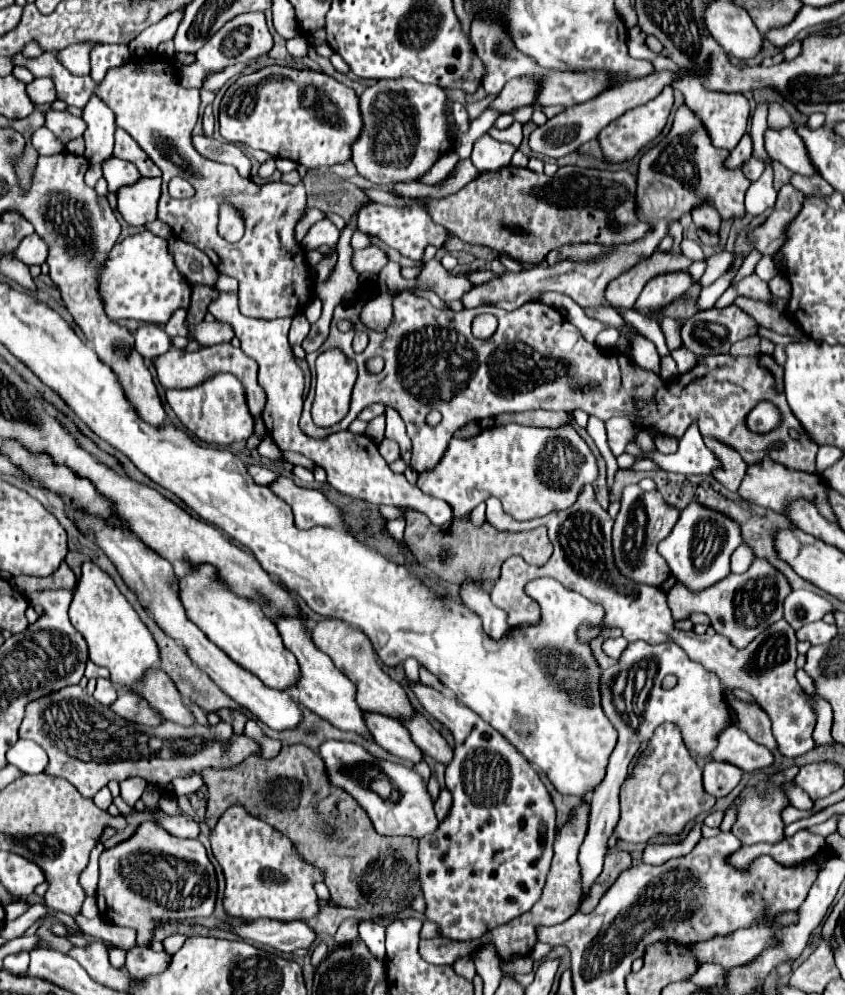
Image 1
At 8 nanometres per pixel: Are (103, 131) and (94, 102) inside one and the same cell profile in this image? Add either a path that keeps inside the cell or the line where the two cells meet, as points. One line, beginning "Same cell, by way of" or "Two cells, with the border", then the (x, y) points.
Same cell, by way of (94, 119)

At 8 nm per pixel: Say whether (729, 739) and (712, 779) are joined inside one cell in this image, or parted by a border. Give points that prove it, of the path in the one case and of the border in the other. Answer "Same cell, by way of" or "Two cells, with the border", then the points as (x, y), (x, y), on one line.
Two cells, with the border (712, 760), (728, 761), (729, 763), (733, 763), (733, 765), (739, 767), (739, 769), (742, 769), (744, 772)

